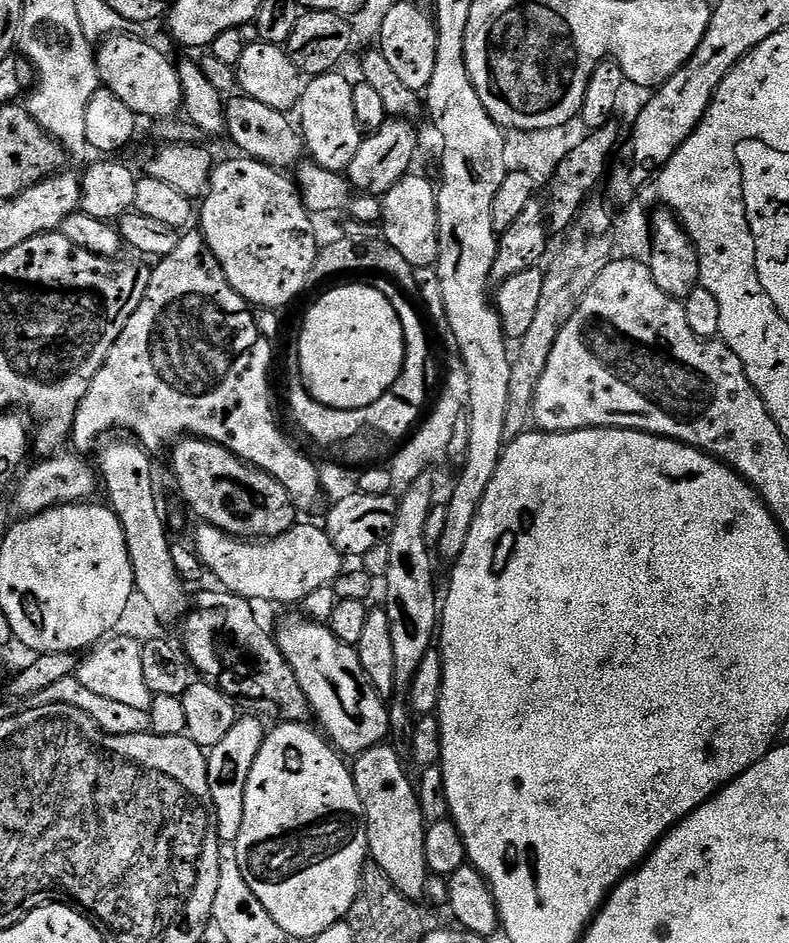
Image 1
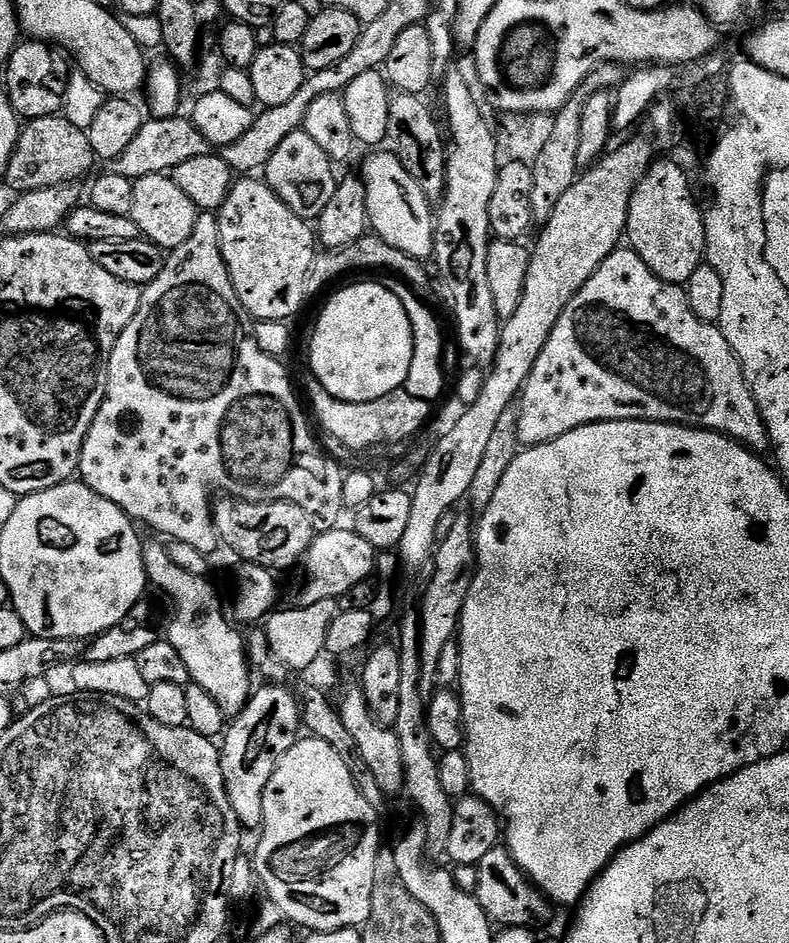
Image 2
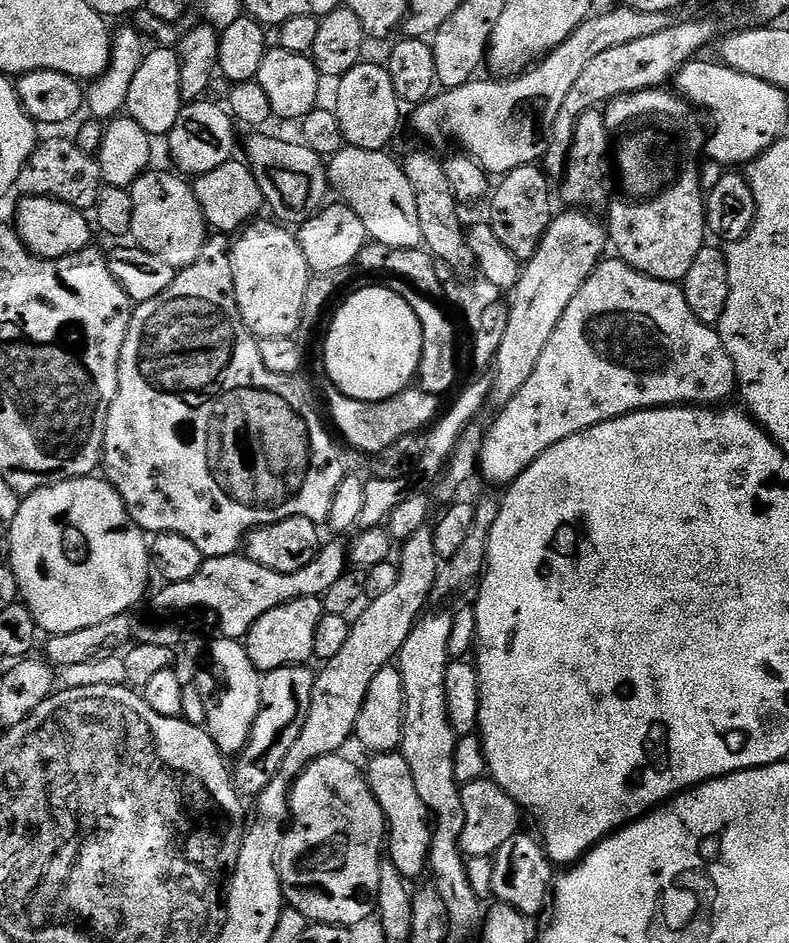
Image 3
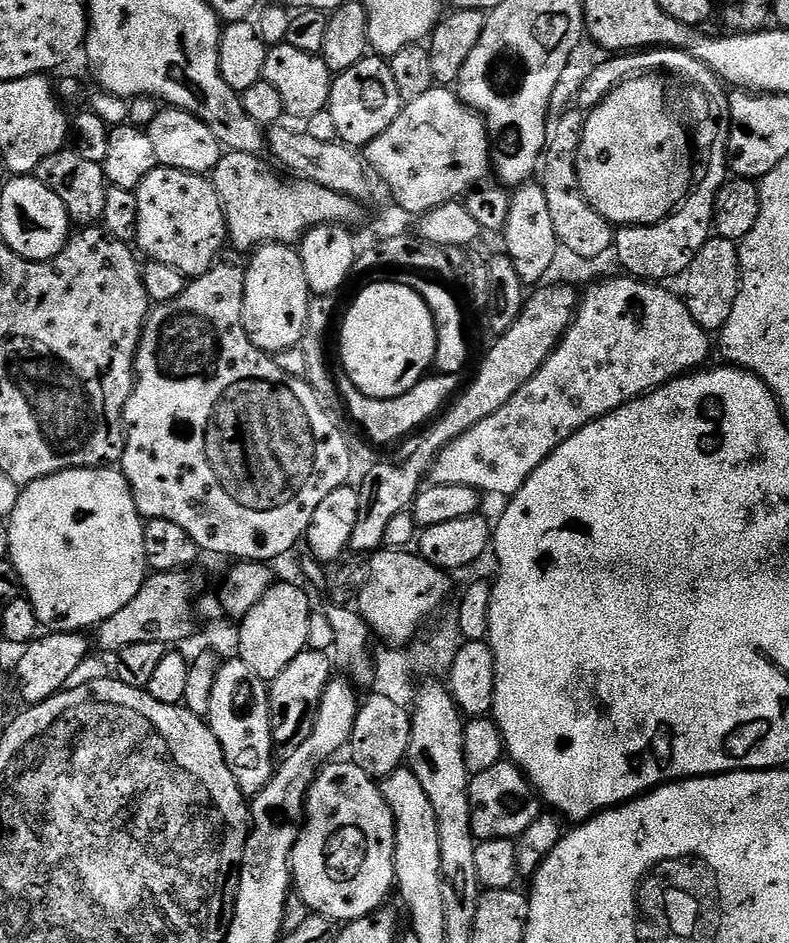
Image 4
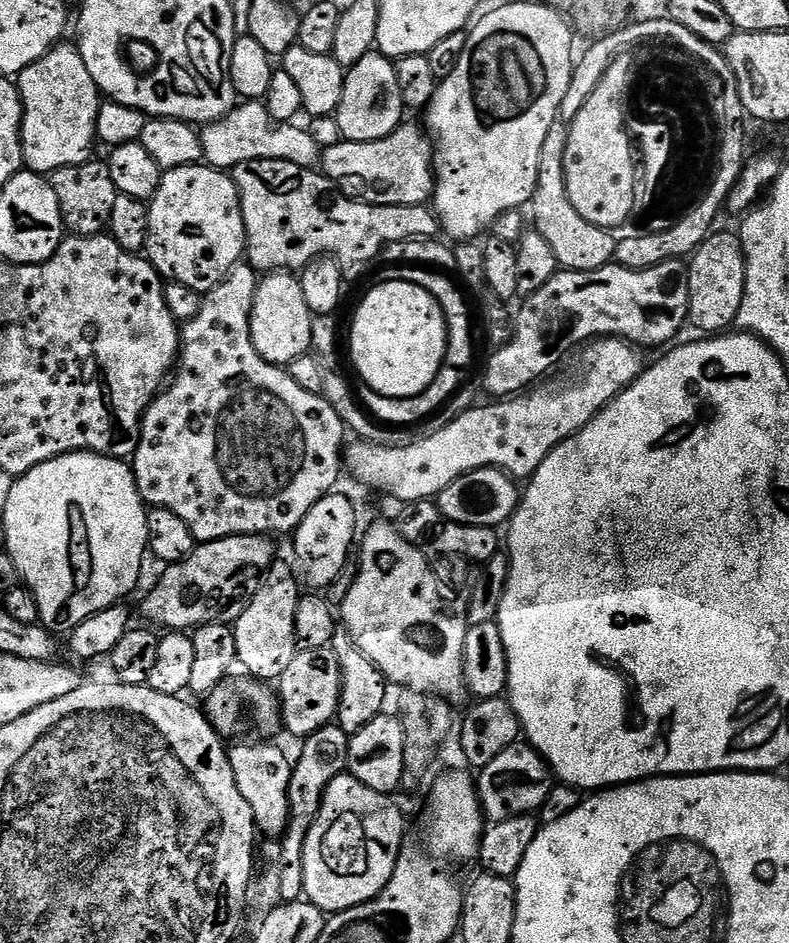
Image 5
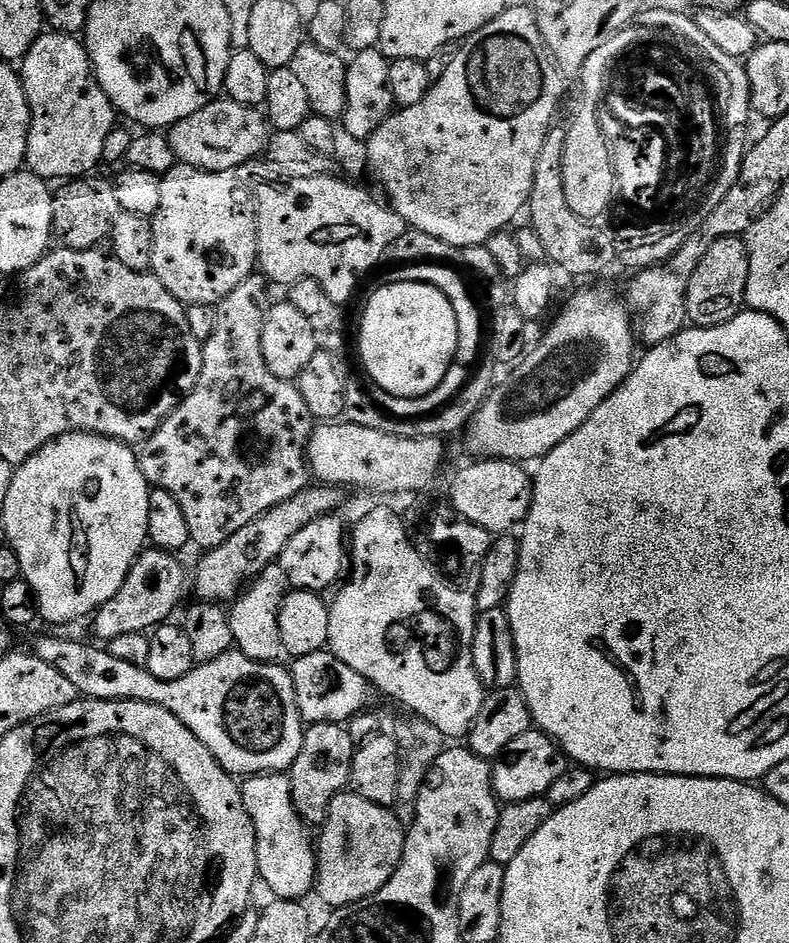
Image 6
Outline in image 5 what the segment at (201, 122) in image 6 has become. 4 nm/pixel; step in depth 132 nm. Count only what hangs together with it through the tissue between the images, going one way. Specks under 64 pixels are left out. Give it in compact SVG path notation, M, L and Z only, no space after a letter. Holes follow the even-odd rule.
M241 103L221 120L203 125L200 141L204 160L211 167L221 170L231 170L242 162L251 160L281 160L294 162L303 168L315 169L321 163L322 150L308 133L307 127L299 128L298 125L296 122L275 120L268 112L267 103Z

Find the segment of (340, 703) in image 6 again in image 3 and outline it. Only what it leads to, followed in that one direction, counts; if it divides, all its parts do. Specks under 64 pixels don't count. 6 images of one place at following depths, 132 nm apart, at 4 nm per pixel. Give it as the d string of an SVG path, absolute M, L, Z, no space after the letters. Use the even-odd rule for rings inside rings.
M291 664L288 668L263 673L260 713L247 746L234 760L234 783L245 797L255 798L270 786L278 770L282 770L286 754L293 748L294 742L298 742L298 734L302 734L302 726L306 726L306 714L310 714L310 702L314 698L317 673L310 669L303 664Z

